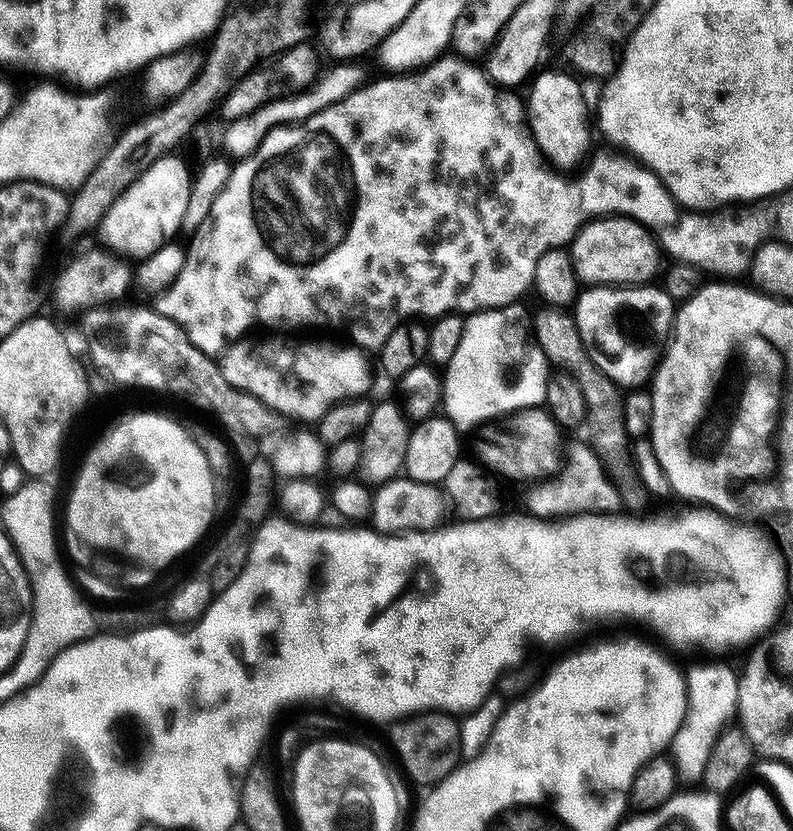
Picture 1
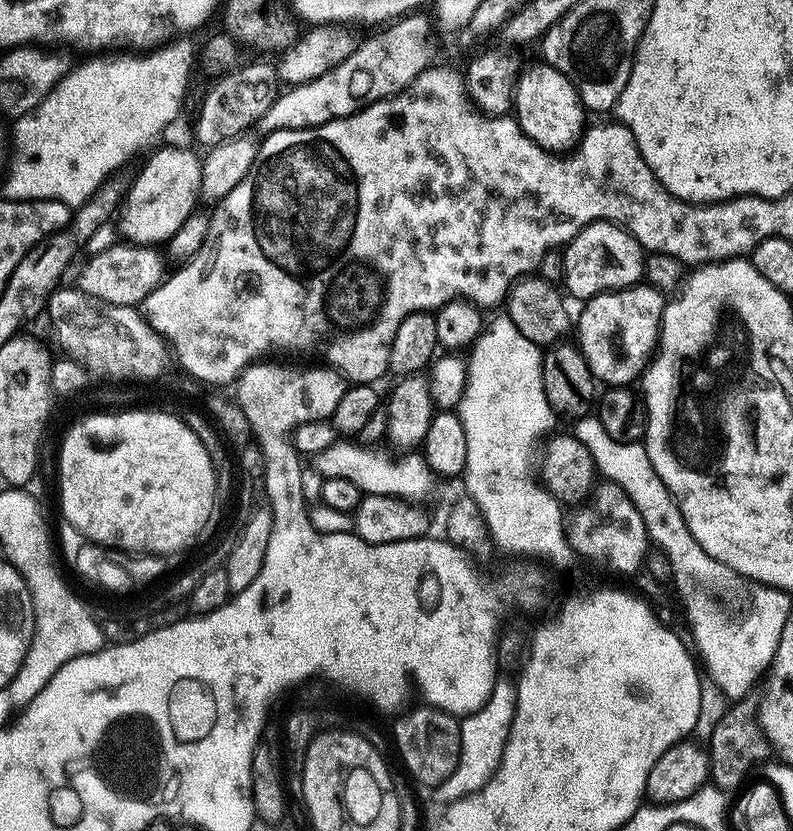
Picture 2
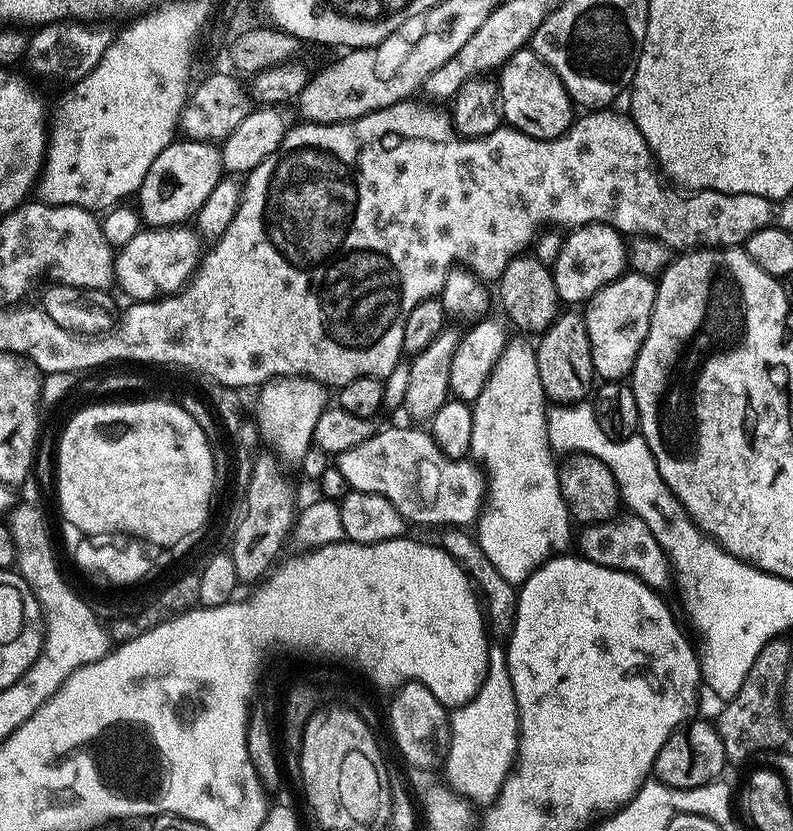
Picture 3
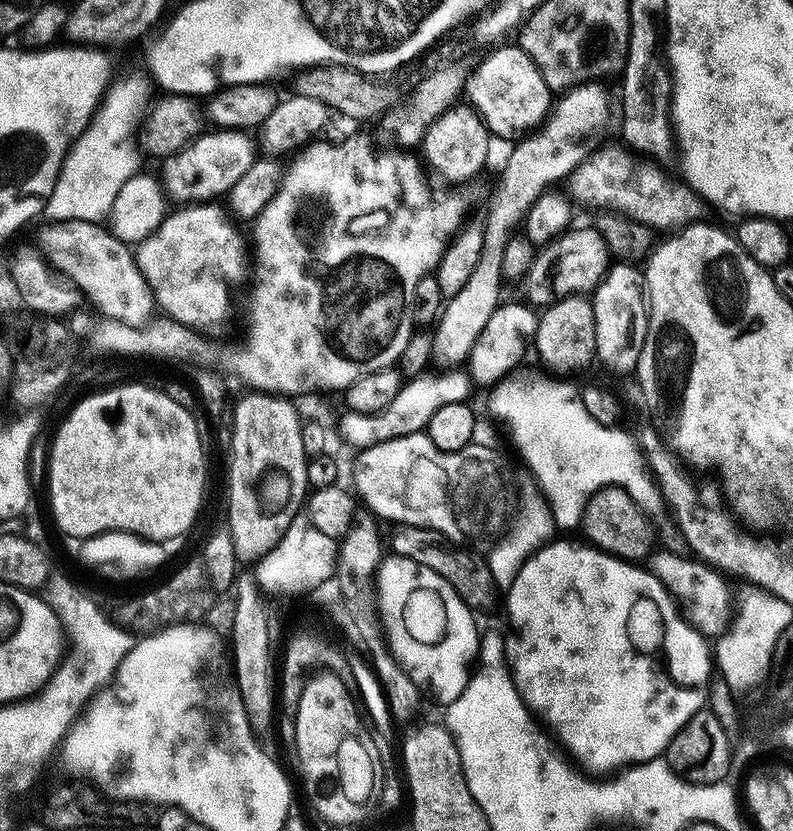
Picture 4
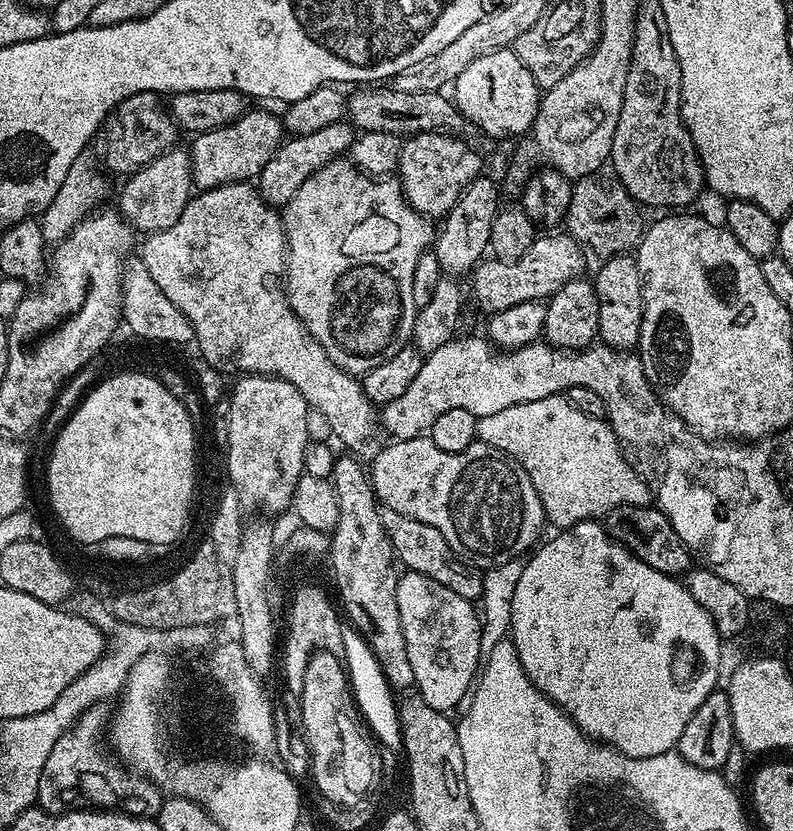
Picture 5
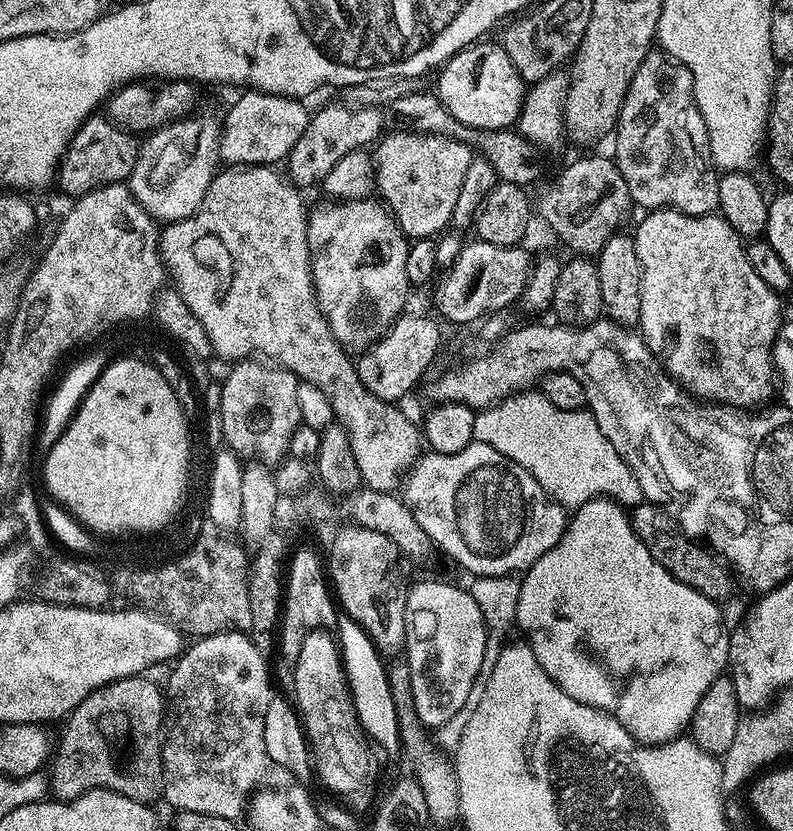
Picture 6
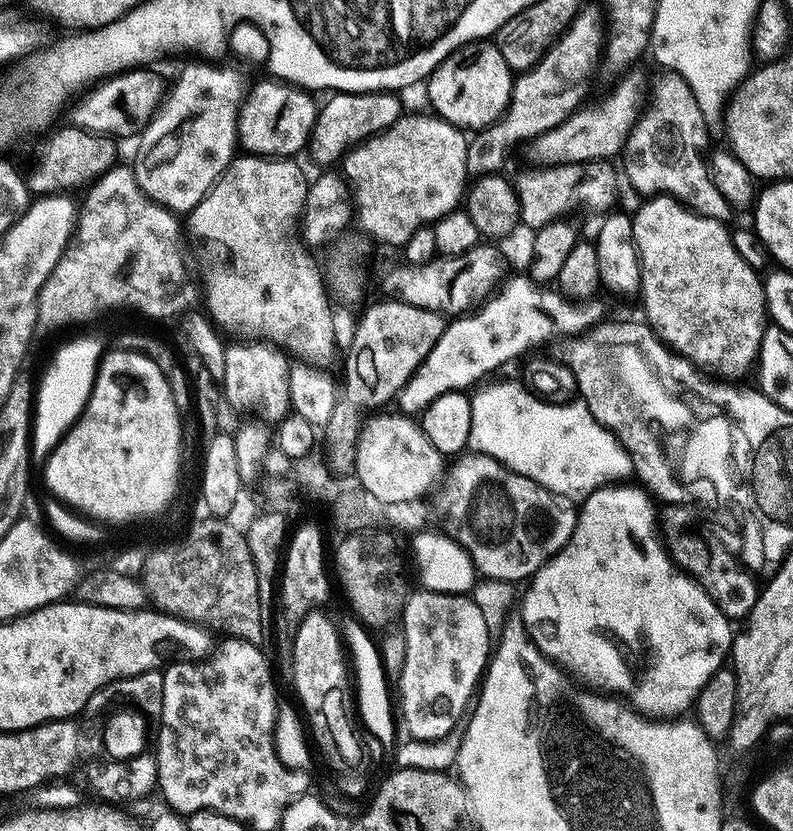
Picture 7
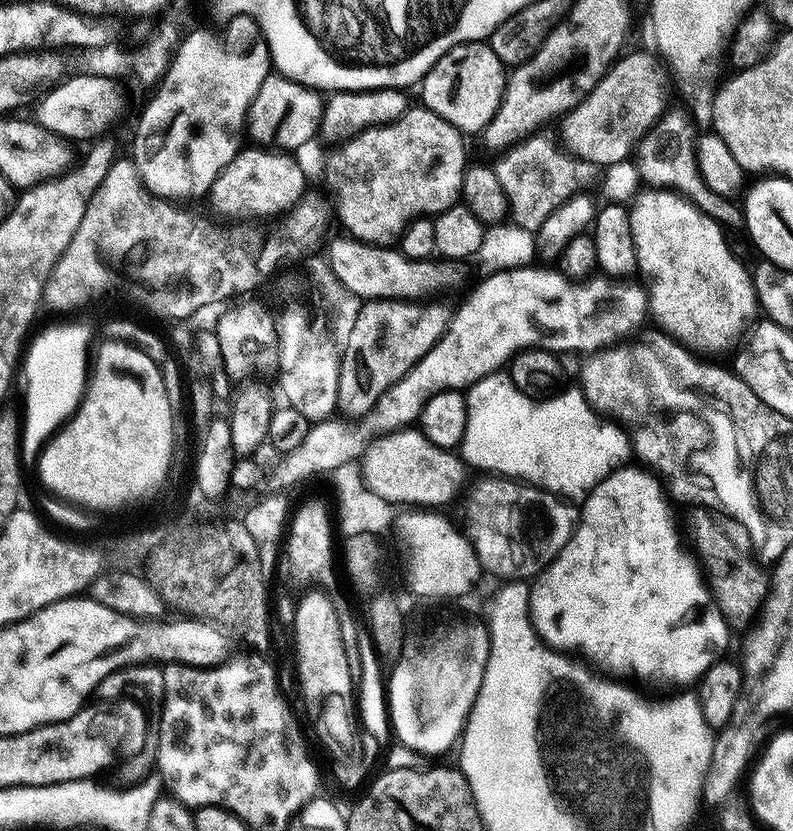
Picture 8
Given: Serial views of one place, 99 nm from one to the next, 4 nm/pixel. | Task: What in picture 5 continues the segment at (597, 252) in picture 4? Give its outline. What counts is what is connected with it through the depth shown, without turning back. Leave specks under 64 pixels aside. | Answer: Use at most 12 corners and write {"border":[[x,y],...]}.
{"border":[[537,235],[517,260],[481,259],[484,314],[547,301],[584,268],[574,237]]}

